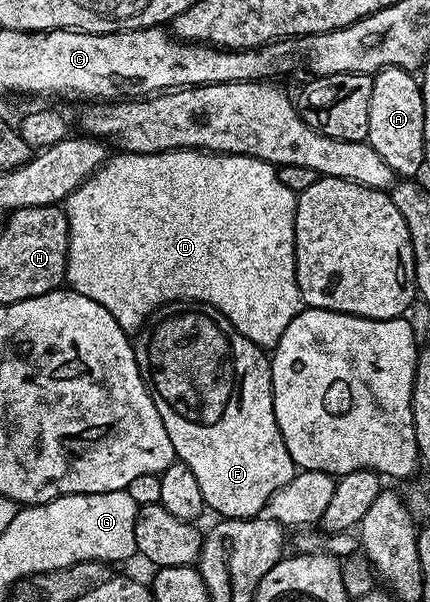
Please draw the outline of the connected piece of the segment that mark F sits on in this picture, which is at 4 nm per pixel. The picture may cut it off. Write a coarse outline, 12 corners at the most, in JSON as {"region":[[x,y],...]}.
{"region":[[176,302],[136,361],[217,517],[298,471],[272,366],[217,308]]}

